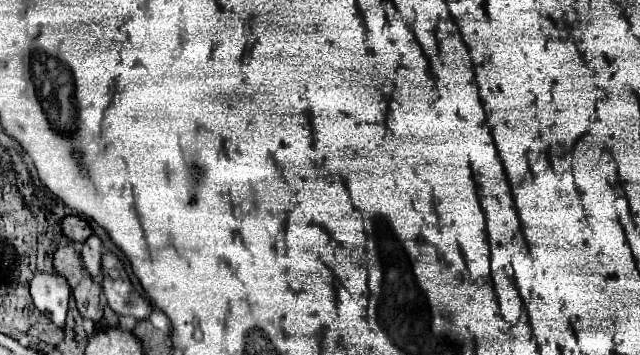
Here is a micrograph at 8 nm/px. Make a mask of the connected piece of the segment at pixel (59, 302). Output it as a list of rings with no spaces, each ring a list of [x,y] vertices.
[[[36,272],[30,282],[30,294],[38,310],[42,310],[54,324],[64,326],[70,298],[70,286],[66,278],[56,272]]]

